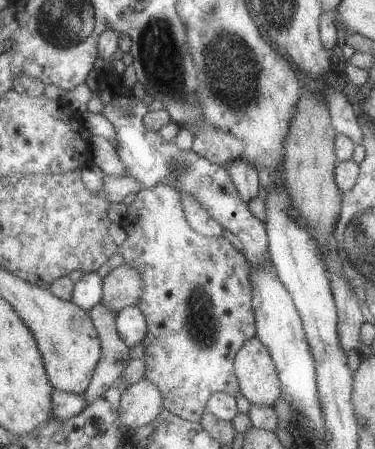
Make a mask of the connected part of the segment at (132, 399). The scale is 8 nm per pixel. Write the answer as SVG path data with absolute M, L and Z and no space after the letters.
M141 378L126 387L119 402L118 418L125 430L152 423L162 410L162 394L154 383Z

